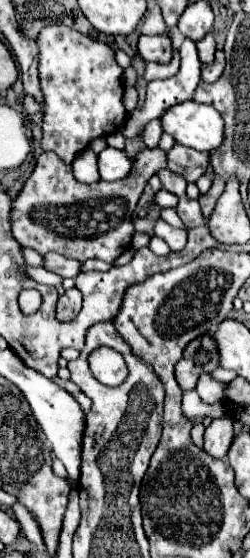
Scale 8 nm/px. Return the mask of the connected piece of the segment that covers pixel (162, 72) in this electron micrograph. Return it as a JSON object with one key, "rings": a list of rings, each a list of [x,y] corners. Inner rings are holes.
{"rings":[[[178,52],[174,54],[172,62],[170,64],[156,64],[156,62],[148,62],[146,64],[146,72],[144,72],[144,80],[146,82],[152,82],[152,80],[158,80],[158,78],[170,78],[178,72],[178,66],[180,66],[180,56]]]}

